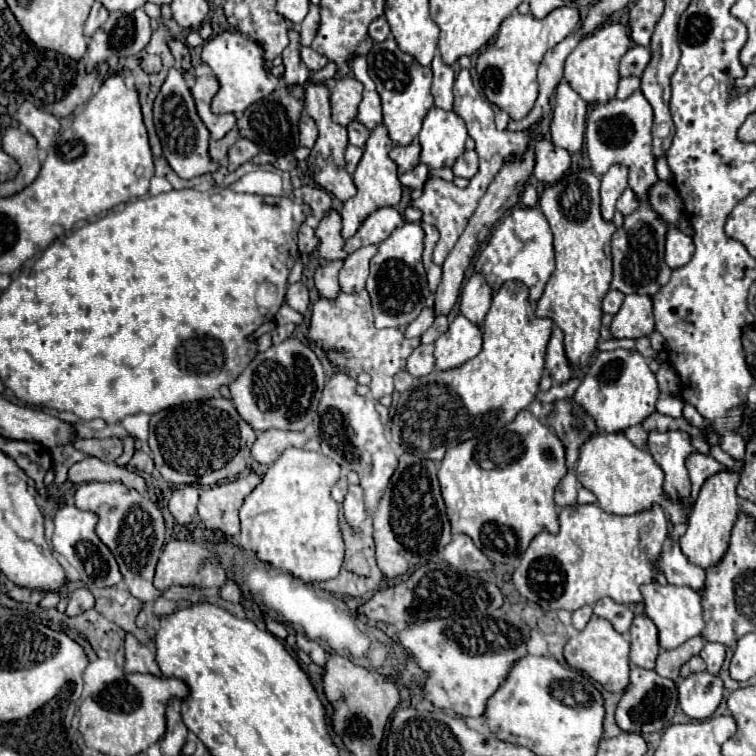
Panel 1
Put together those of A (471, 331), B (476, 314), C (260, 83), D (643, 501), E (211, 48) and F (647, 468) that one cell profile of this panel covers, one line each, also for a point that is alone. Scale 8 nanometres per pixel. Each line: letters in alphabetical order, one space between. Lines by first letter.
A
B
C E
D F

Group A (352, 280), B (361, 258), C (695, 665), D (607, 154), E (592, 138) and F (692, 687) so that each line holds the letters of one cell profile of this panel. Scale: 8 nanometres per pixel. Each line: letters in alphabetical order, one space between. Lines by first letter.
A B
C
D E
F

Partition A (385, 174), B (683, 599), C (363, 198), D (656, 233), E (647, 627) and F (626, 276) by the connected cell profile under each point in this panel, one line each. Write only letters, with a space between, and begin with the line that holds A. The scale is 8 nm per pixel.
A C
B
D F
E

